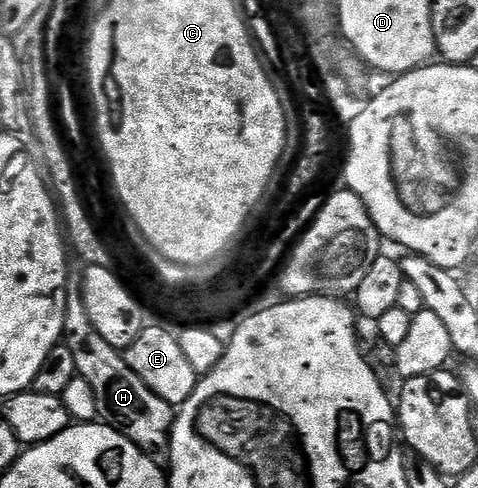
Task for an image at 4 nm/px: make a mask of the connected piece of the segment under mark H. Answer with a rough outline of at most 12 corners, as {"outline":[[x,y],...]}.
{"outline":[[80,284],[65,294],[63,343],[98,418],[150,455],[168,450],[168,405],[111,347]]}

